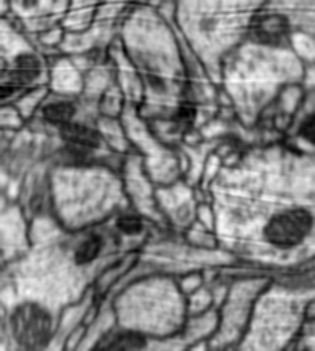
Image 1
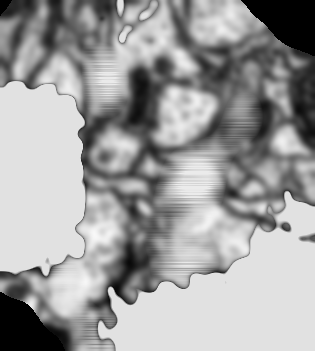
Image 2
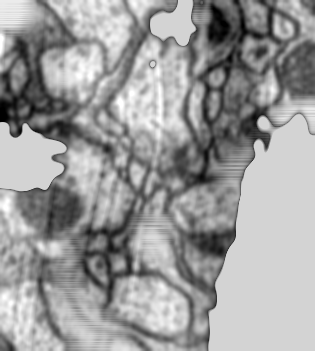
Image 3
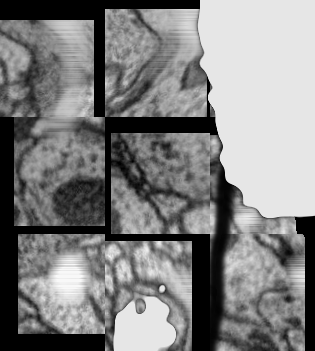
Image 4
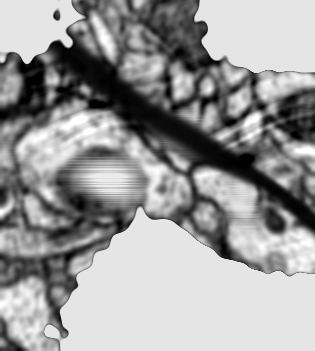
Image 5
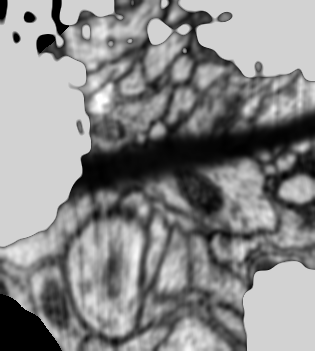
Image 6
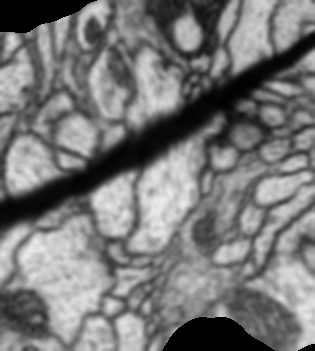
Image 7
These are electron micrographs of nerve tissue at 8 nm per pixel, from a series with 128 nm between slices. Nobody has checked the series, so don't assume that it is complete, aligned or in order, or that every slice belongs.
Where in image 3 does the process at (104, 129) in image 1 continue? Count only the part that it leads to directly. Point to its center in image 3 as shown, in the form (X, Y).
(212, 99)

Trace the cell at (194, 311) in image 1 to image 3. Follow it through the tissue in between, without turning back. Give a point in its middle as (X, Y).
(96, 264)

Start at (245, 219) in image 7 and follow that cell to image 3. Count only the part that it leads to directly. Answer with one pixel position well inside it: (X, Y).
(256, 52)

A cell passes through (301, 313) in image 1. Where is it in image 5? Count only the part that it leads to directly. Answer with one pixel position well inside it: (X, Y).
(28, 323)

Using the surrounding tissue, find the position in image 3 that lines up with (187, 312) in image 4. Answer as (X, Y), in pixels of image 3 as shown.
(187, 300)

